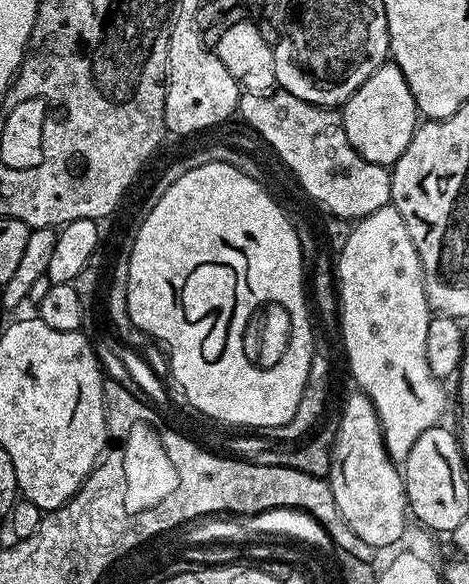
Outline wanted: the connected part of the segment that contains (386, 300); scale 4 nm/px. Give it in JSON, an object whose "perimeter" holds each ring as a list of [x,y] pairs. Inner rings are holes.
{"perimeter":[[[391,204],[385,205],[380,211],[372,211],[372,215],[361,218],[351,228],[348,241],[344,244],[344,249],[336,257],[336,292],[338,294],[338,304],[340,306],[340,330],[342,329],[342,345],[346,348],[346,357],[350,360],[350,373],[354,376],[354,381],[359,390],[365,393],[366,398],[372,403],[372,407],[378,416],[378,422],[382,425],[382,438],[386,444],[387,451],[395,463],[405,462],[408,451],[412,451],[412,443],[424,431],[435,428],[442,417],[442,412],[446,409],[446,393],[442,390],[443,382],[431,377],[429,369],[426,367],[426,344],[428,343],[428,323],[432,316],[432,310],[428,299],[424,295],[424,279],[422,278],[422,268],[416,247],[408,235],[408,227],[404,227],[404,219],[400,211],[396,211]]]}

